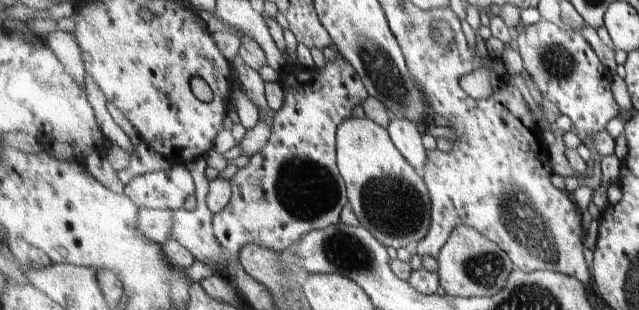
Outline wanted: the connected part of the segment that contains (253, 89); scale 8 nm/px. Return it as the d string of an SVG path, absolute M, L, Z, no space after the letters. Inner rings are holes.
M238 53L231 61L235 73L239 77L243 91L256 103L260 109L261 118L268 126L273 127L275 110L269 105L266 96L266 82L253 66L250 66Z

